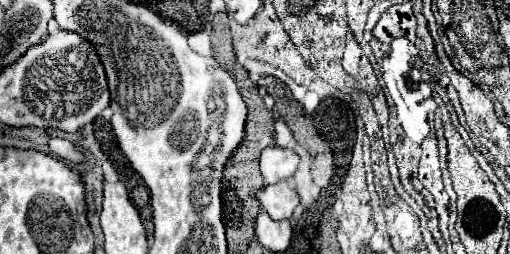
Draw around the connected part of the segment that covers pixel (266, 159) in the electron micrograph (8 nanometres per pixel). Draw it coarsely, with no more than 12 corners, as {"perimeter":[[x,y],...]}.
{"perimeter":[[267,147],[259,165],[265,183],[293,177],[299,157],[291,149]]}

